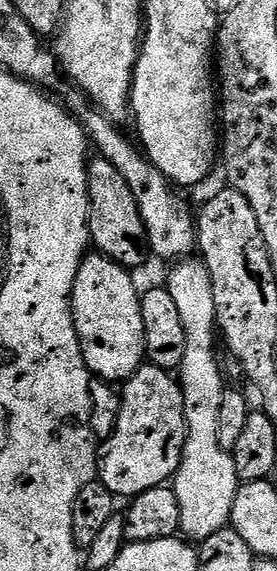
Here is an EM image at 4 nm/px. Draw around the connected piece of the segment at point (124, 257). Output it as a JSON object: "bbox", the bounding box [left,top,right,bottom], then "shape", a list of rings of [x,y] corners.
{"bbox":[88,155,152,271],"shape":[[[99,155],[93,156],[88,163],[88,232],[95,252],[103,253],[110,260],[117,261],[126,270],[137,271],[136,269],[142,268],[152,257],[146,223],[142,221],[142,211],[138,209],[138,203],[134,201],[134,195],[126,179],[122,179],[114,163]]]}

